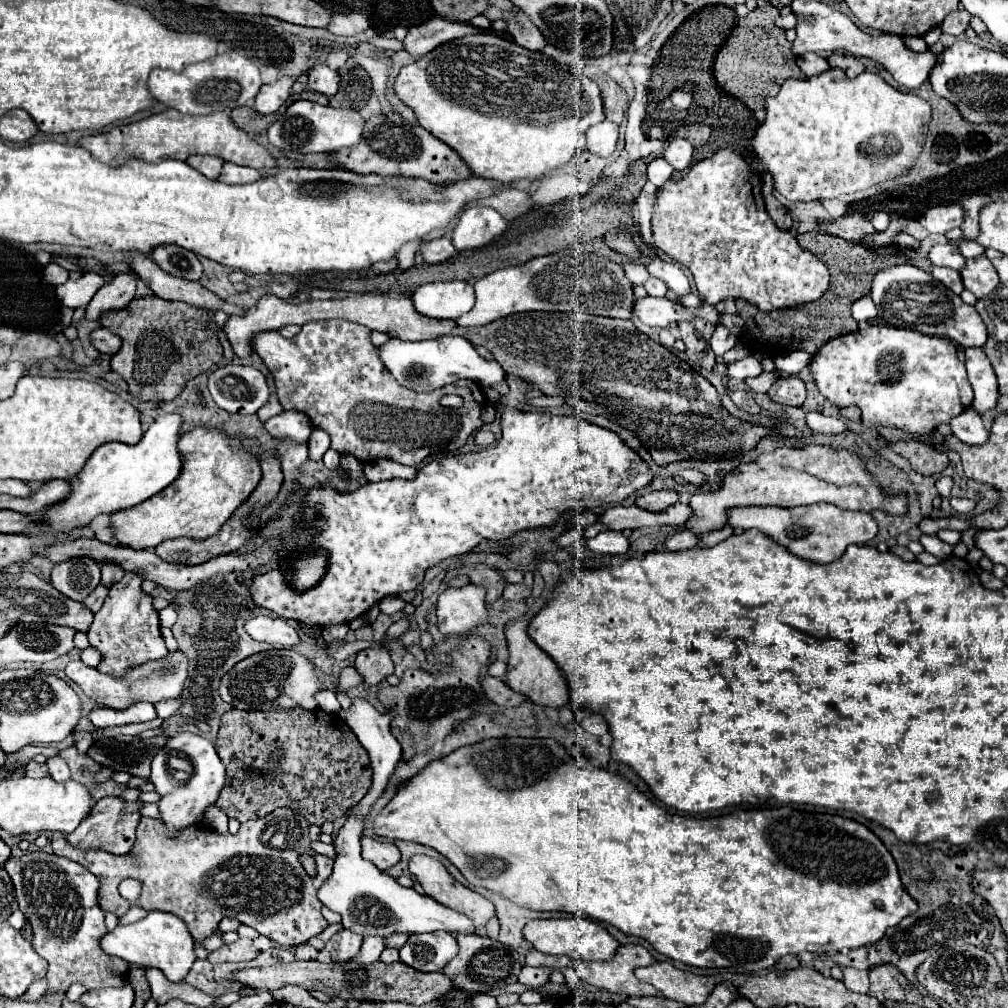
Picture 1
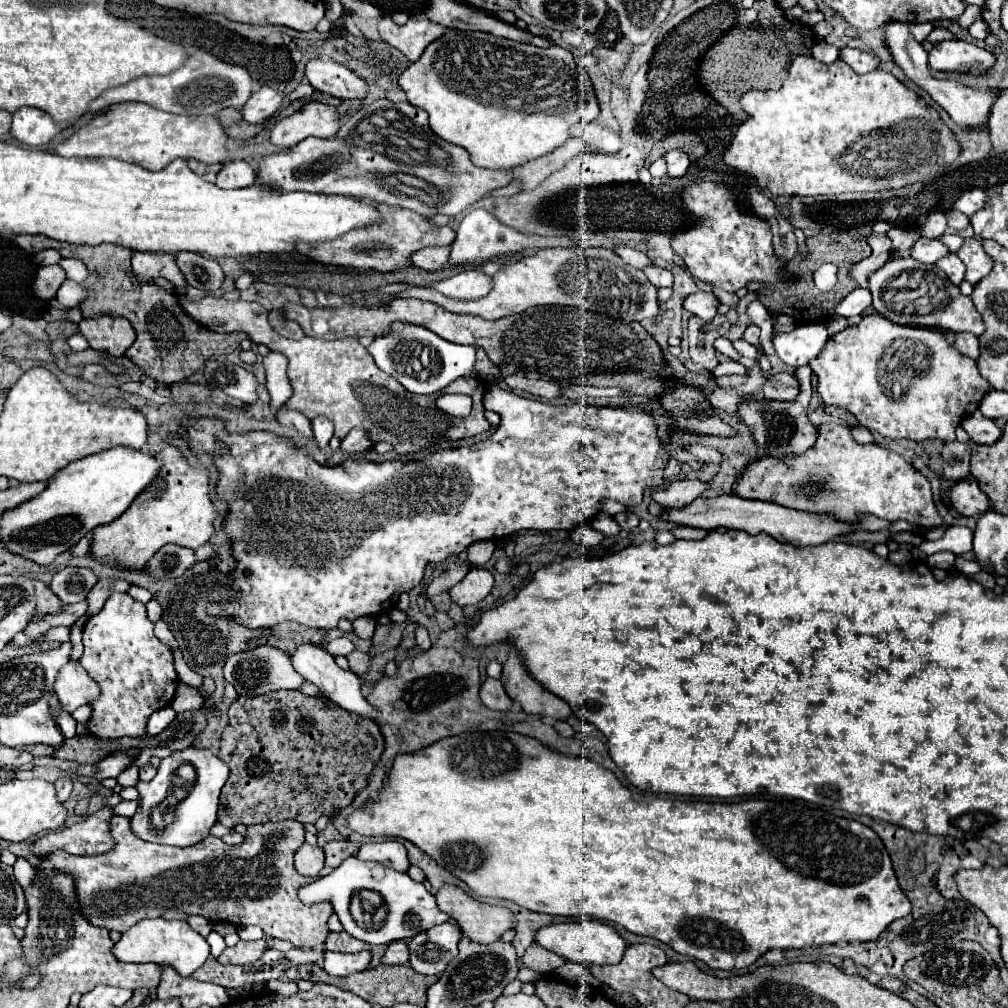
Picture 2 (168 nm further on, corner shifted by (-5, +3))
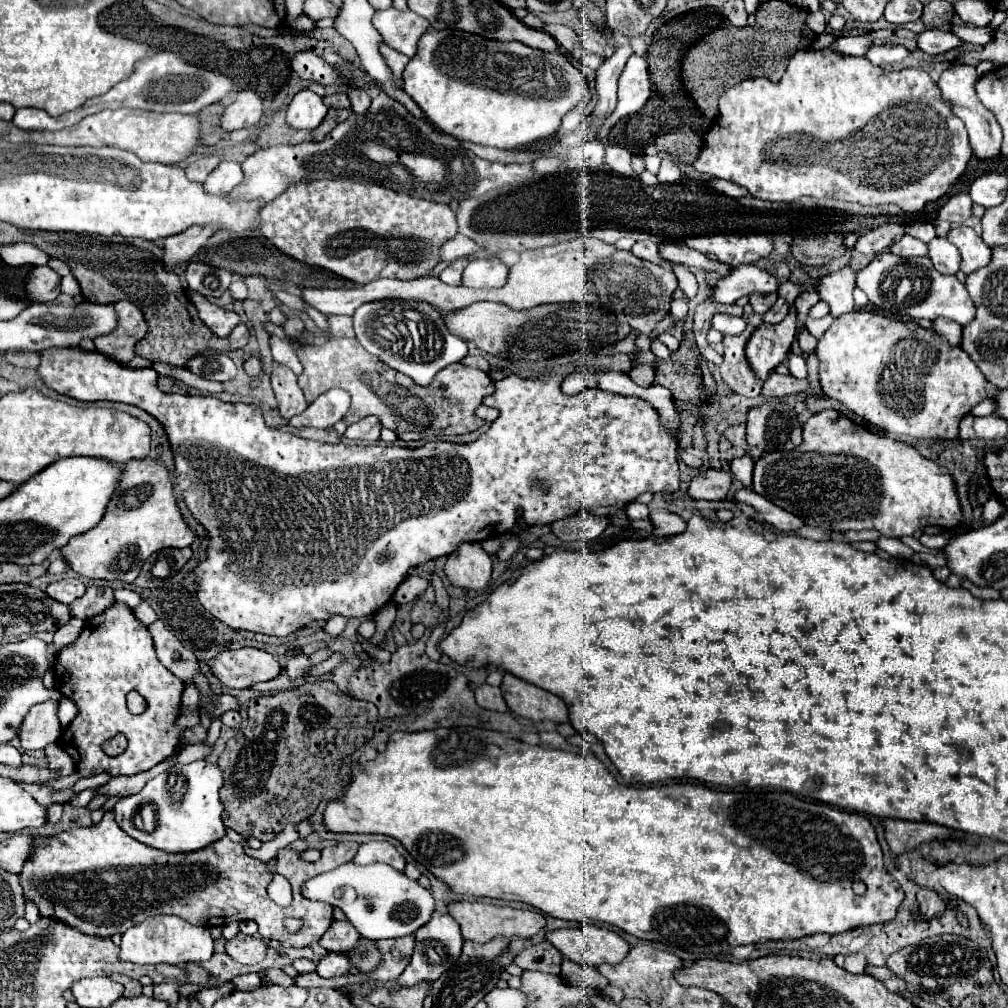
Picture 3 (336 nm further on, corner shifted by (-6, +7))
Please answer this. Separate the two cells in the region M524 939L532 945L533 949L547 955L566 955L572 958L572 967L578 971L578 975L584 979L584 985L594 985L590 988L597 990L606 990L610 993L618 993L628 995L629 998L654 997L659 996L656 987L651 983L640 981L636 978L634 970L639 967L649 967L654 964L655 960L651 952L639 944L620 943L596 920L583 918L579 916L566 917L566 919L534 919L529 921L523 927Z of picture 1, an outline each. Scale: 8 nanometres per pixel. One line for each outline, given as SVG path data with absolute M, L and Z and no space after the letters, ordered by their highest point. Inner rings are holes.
M579 916L566 919L534 919L523 927L524 939L533 949L547 955L566 955L573 960L594 962L609 961L620 948L620 943L596 920Z
M624 944L616 950L616 954L609 961L585 962L572 960L572 967L578 971L578 975L584 979L584 985L594 985L590 988L597 990L606 990L610 993L628 995L629 998L654 997L659 996L656 987L651 983L640 981L636 978L634 970L639 967L649 967L655 960L651 952L639 944Z

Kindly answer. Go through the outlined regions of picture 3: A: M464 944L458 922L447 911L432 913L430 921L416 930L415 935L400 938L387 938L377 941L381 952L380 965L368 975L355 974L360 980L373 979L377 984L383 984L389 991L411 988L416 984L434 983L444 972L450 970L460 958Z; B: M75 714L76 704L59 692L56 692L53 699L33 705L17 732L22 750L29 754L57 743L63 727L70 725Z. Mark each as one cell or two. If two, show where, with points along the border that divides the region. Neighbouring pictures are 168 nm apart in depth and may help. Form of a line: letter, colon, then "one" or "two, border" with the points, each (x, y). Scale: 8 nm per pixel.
A: two, border (415, 935), (410, 959), (403, 970), (396, 979), (382, 983)
B: two, border (62, 696), (58, 700), (56, 707), (56, 717), (62, 727)

